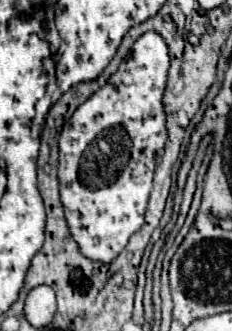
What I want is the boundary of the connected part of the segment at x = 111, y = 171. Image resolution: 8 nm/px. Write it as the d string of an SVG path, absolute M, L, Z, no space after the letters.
M158 32L142 34L134 42L132 52L122 60L118 72L106 82L106 86L102 86L94 96L90 96L82 106L78 106L78 110L72 114L72 118L64 124L60 132L60 198L72 238L78 242L80 252L90 260L98 260L104 264L112 262L122 252L128 238L144 224L156 156L160 154L168 138L162 102L168 68L170 54L164 38Z

